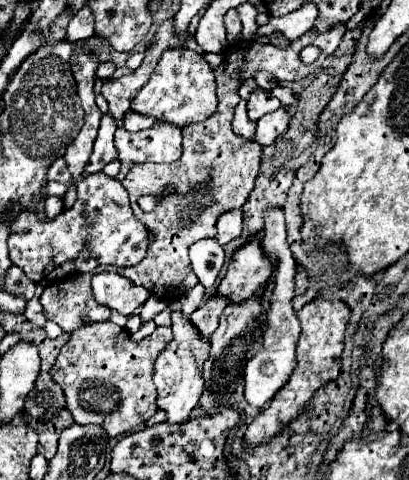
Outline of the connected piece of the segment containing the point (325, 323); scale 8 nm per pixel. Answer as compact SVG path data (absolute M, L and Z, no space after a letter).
M312 299L308 305L304 305L298 311L302 333L296 349L298 365L294 369L294 377L290 377L286 389L282 389L282 393L278 393L278 397L274 397L274 401L270 401L270 405L248 425L244 433L244 449L254 449L264 443L270 443L284 425L290 425L294 419L298 419L304 413L308 401L322 385L334 381L340 375L340 353L344 347L344 331L348 317L350 317L350 307L338 299L334 301Z

